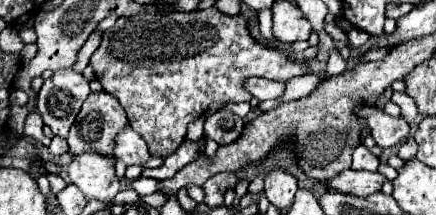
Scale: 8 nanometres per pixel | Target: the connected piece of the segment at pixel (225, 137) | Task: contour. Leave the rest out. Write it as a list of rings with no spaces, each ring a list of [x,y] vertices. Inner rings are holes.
[[[220,109],[206,117],[204,135],[214,139],[218,145],[228,145],[230,141],[236,141],[240,137],[242,127],[244,127],[242,117],[234,115],[232,111]]]

